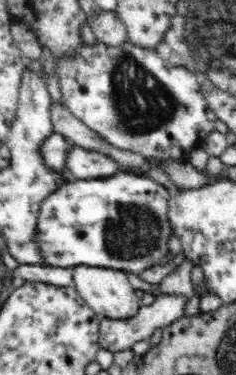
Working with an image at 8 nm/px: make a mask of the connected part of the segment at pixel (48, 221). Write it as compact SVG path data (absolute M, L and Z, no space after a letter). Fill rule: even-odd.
M120 172L101 179L78 179L61 184L59 190L55 190L41 203L34 241L39 245L45 265L61 268L87 265L137 275L153 266L173 262L174 257L169 252L169 236L172 232L168 224L169 207L169 190L147 176Z

